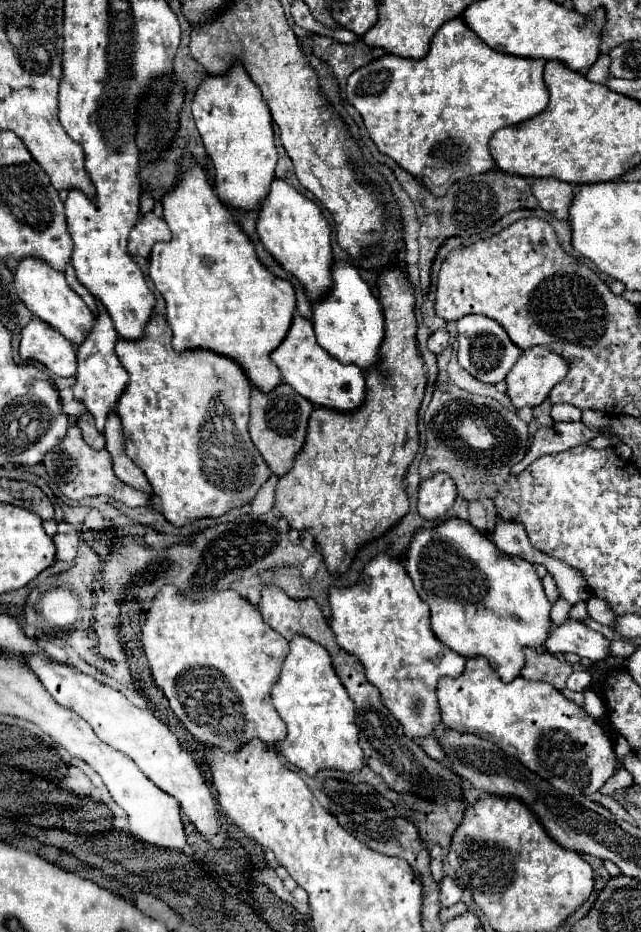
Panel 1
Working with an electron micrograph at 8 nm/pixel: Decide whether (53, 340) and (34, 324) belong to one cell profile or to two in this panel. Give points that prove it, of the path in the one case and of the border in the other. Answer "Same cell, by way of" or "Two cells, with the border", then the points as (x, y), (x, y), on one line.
Same cell, by way of (42, 337)

